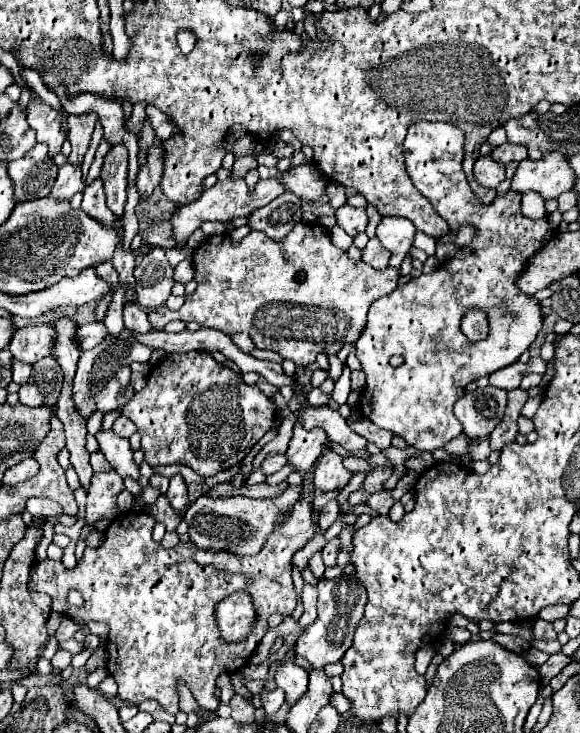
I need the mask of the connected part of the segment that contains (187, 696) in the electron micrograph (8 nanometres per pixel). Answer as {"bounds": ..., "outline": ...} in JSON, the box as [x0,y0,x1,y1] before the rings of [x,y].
{"bounds":[178,682,206,713],"outline":[[[179,682],[178,684],[178,690],[179,690],[179,706],[180,710],[185,712],[185,713],[190,713],[190,712],[198,712],[198,711],[206,711],[202,707],[199,706],[195,698],[193,697],[191,691],[187,686]]]}

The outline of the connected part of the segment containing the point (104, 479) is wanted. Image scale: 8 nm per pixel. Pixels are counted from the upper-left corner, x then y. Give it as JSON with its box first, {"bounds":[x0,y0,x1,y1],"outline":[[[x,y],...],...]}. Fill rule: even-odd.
{"bounds":[85,472,123,524],"outline":[[[117,472],[93,474],[85,506],[87,524],[97,524],[99,520],[115,520],[117,518],[115,500],[121,490],[123,490],[123,478]]]}

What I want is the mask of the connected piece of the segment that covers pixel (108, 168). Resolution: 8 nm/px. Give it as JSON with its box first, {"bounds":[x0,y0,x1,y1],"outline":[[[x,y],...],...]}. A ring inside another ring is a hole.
{"bounds":[101,144,127,216],"outline":[[[123,144],[113,146],[105,156],[101,178],[105,182],[107,206],[117,216],[123,216],[127,204],[127,148]]]}

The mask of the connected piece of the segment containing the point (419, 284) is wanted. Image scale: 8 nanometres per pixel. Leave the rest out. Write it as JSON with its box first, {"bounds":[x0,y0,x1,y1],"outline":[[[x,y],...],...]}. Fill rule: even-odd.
{"bounds":[355,122,551,452],"outline":[[[415,122],[411,124],[407,138],[403,142],[405,166],[413,180],[413,186],[431,202],[441,218],[445,218],[451,230],[457,230],[461,224],[469,222],[477,226],[479,234],[473,242],[457,252],[451,260],[443,262],[435,272],[421,274],[419,278],[411,278],[407,284],[397,286],[391,294],[375,300],[369,308],[367,328],[361,332],[355,342],[357,358],[361,362],[363,372],[367,374],[367,384],[361,392],[361,414],[375,422],[377,426],[391,430],[401,436],[415,450],[435,452],[443,448],[449,440],[463,434],[457,416],[453,414],[453,406],[459,396],[465,394],[465,386],[475,382],[481,376],[489,376],[491,372],[505,368],[529,348],[541,330],[541,310],[539,302],[533,296],[525,296],[515,288],[515,276],[525,268],[527,260],[541,250],[551,240],[551,224],[549,220],[527,220],[521,214],[521,194],[509,190],[505,196],[497,196],[489,206],[483,206],[477,196],[471,192],[465,174],[463,174],[463,132],[449,122]],[[467,308],[481,308],[489,316],[489,338],[483,342],[469,342],[459,324]],[[391,356],[403,356],[401,366],[391,366]]]}

